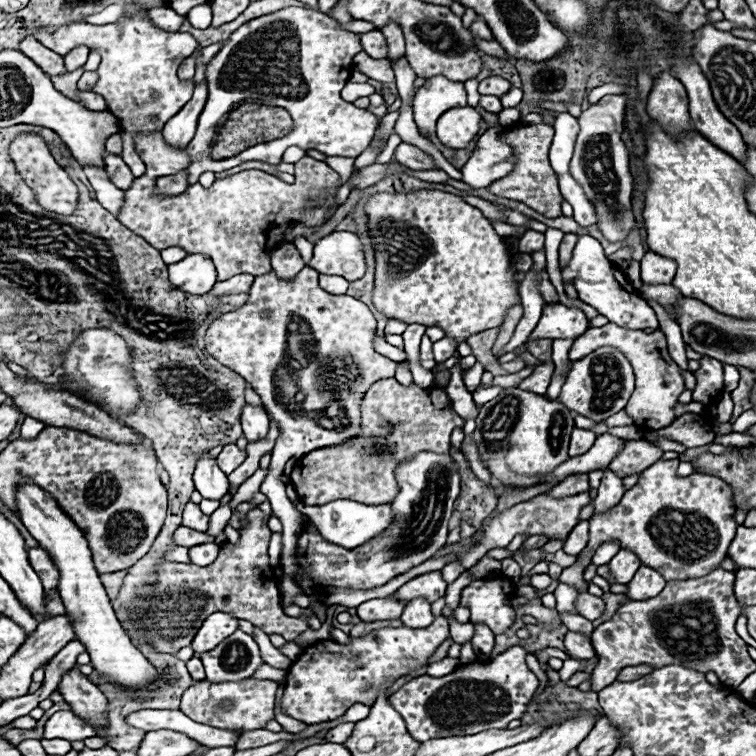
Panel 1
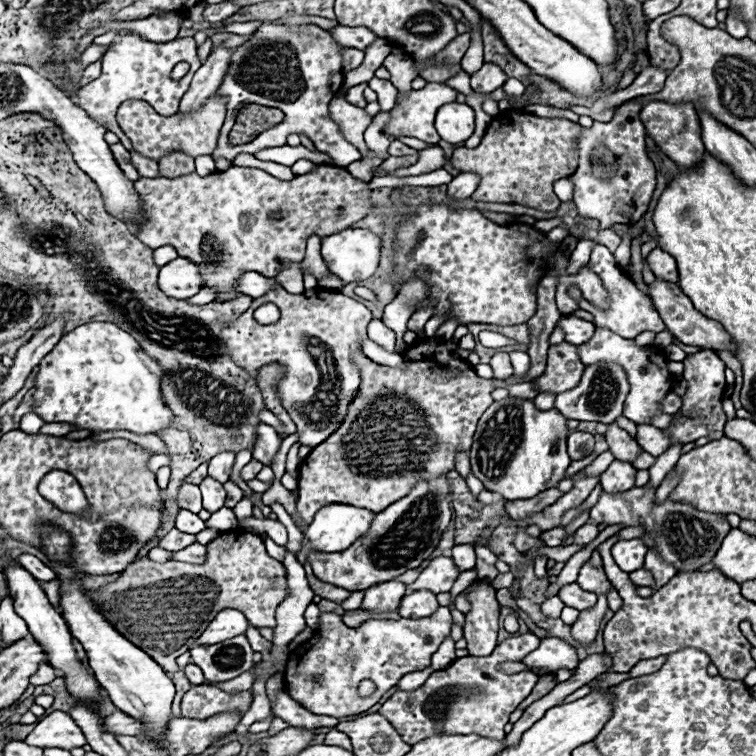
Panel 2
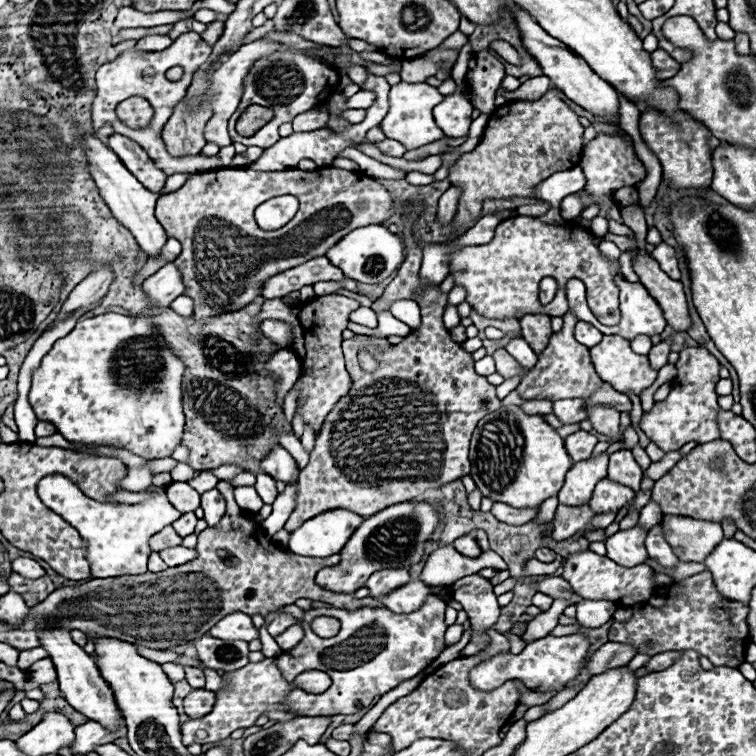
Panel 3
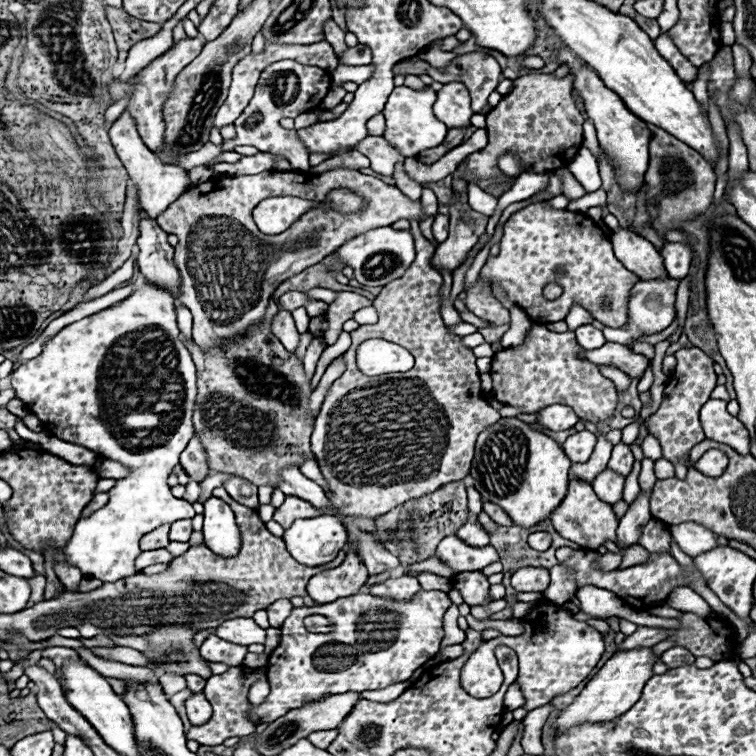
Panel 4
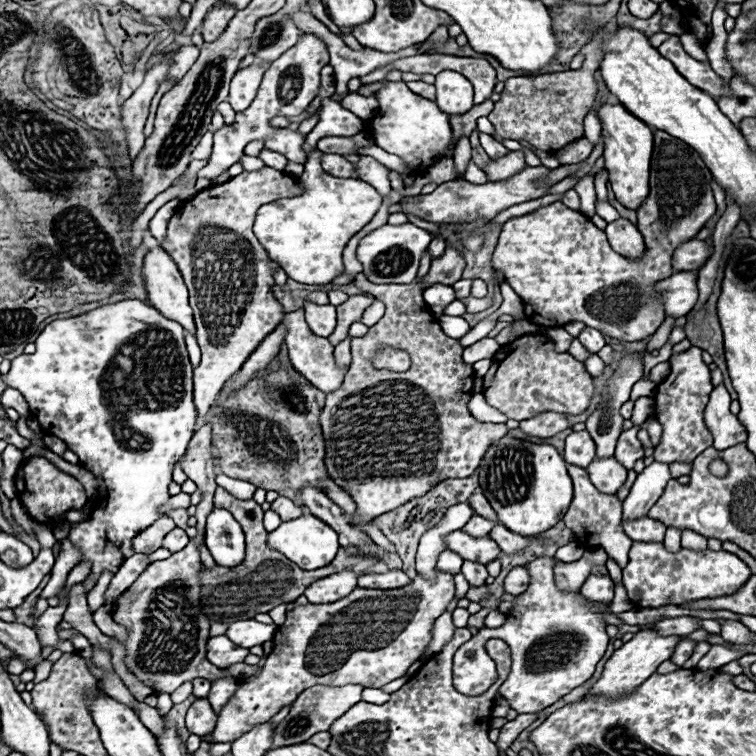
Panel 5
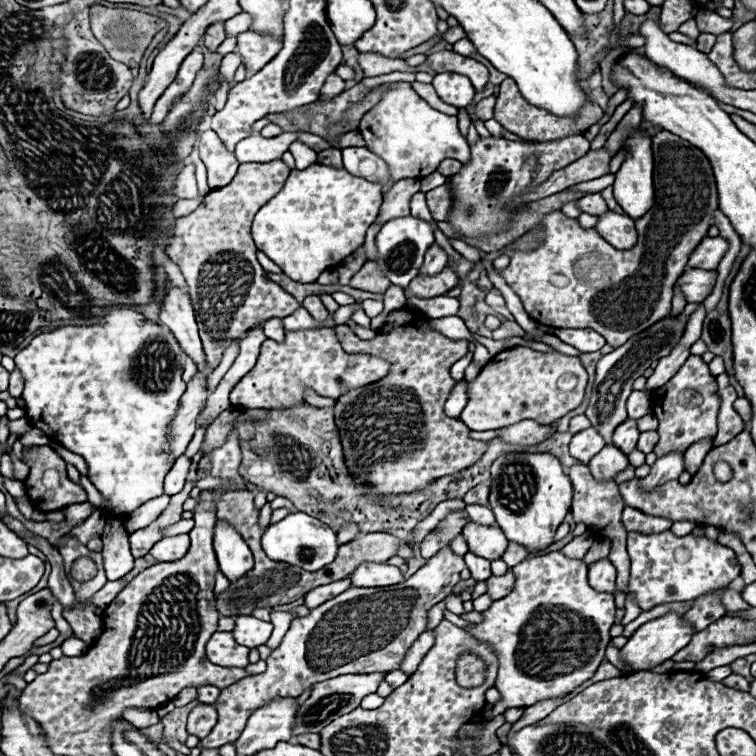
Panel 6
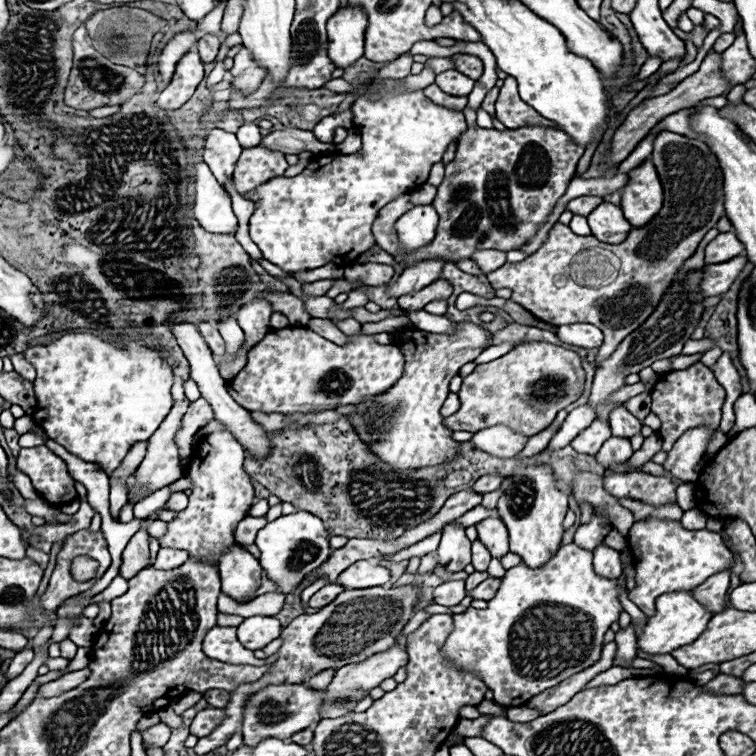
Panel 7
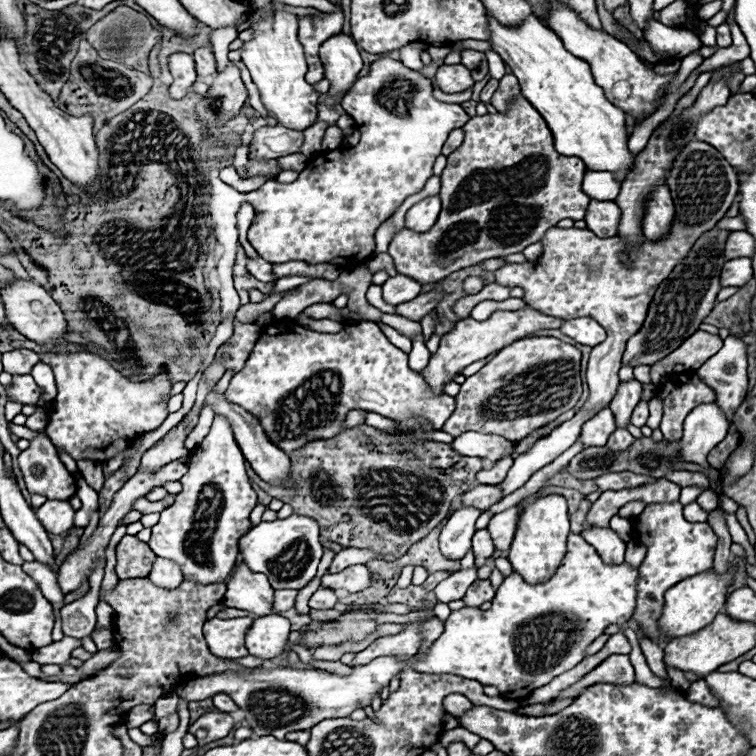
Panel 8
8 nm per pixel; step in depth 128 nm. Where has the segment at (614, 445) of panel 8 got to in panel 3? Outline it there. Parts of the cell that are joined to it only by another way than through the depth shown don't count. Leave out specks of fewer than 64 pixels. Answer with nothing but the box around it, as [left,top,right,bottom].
[590,478,634,514]

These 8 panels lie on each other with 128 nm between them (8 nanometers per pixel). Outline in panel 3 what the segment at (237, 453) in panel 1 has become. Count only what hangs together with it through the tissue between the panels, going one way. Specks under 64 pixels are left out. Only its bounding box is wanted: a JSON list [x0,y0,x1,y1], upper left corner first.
[188,470,218,494]

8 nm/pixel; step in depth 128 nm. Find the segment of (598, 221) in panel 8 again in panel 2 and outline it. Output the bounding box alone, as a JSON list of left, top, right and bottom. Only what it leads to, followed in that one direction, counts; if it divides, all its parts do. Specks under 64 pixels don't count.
[648,278,734,352]

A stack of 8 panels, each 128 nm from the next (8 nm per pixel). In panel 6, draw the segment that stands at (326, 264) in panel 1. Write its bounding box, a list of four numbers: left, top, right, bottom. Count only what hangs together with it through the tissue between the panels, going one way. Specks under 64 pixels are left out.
[374,216,458,318]

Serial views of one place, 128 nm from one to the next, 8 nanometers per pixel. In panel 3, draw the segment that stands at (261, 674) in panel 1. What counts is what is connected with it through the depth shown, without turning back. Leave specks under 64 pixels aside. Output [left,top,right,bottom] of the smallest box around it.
[204,668,224,690]

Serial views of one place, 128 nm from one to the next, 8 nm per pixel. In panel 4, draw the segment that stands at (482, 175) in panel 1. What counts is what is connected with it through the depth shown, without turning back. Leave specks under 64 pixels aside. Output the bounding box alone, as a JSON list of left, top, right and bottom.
[432,214,448,244]

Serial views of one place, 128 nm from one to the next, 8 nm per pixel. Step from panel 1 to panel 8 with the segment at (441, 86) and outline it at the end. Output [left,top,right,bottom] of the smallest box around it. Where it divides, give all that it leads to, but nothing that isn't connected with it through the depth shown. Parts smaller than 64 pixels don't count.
[246,56,470,266]

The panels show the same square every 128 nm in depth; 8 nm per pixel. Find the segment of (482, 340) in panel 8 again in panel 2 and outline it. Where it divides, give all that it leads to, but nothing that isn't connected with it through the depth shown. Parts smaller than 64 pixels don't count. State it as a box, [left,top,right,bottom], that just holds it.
[292,336,494,530]

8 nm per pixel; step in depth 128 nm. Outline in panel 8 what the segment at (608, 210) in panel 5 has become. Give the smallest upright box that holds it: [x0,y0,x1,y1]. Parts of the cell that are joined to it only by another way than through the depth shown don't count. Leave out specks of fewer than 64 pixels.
[388,94,590,286]

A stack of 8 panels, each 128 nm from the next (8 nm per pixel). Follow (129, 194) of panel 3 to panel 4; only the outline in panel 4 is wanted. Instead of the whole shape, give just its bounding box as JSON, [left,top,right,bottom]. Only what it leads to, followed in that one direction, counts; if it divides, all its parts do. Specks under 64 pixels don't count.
[138,216,182,306]

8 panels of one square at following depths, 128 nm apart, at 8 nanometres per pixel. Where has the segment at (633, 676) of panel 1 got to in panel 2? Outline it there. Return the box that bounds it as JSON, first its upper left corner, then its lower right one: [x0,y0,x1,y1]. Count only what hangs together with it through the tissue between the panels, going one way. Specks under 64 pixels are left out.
[630,656,668,676]

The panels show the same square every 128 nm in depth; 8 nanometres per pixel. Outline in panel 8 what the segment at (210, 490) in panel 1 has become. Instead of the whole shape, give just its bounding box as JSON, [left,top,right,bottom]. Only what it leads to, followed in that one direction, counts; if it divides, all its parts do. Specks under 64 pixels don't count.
[224,564,274,616]

